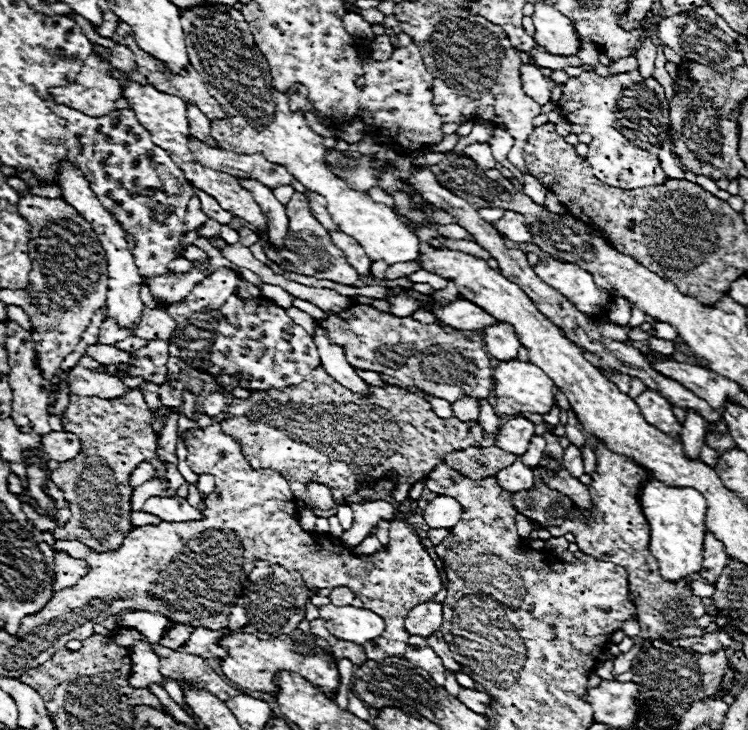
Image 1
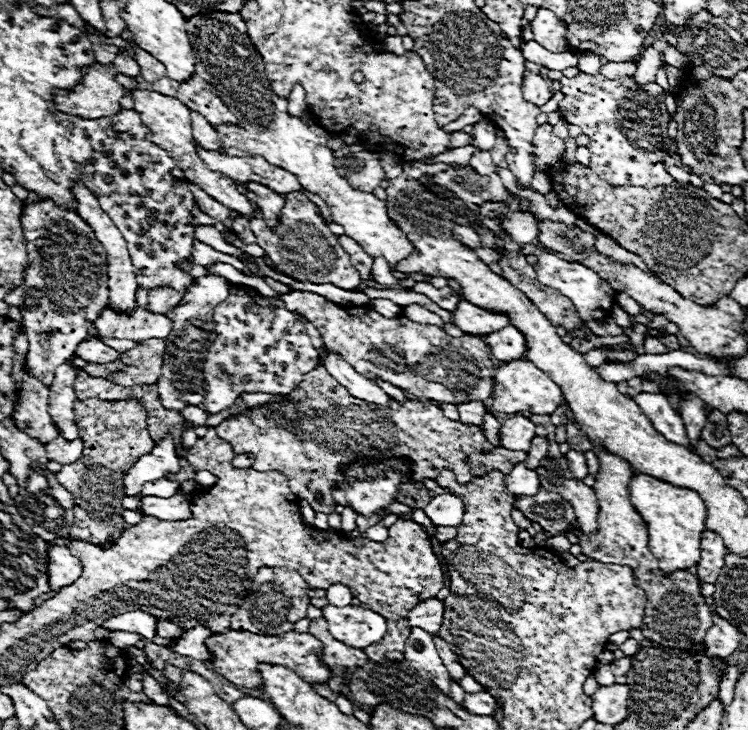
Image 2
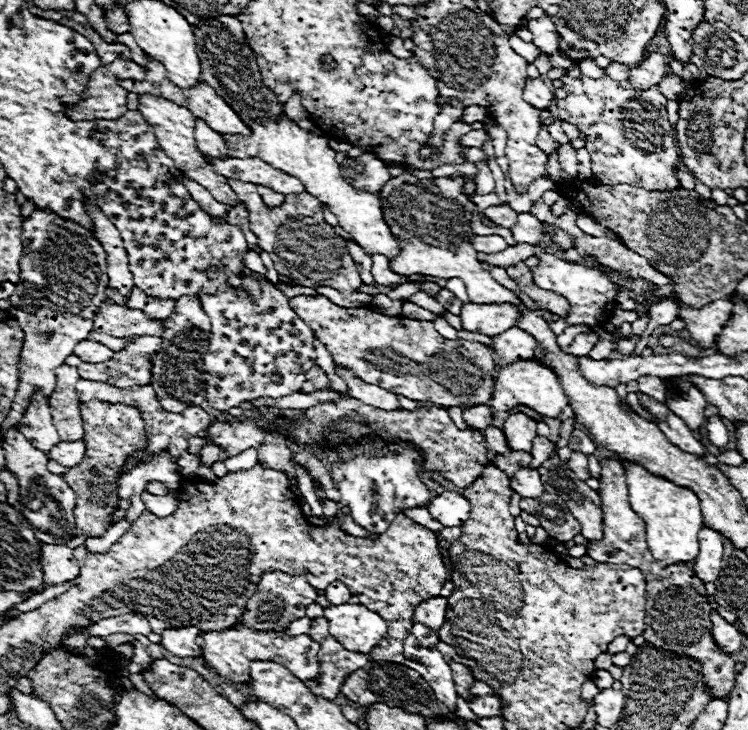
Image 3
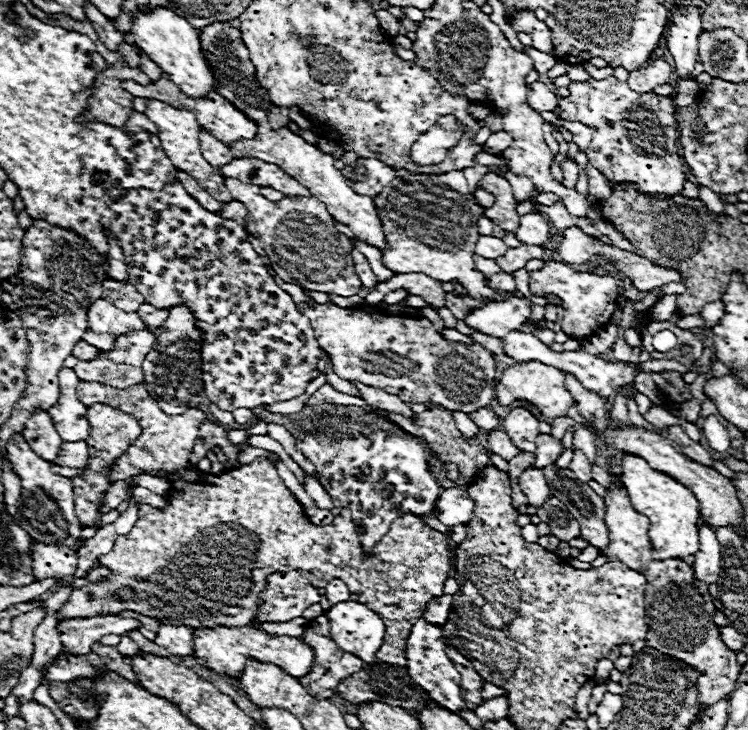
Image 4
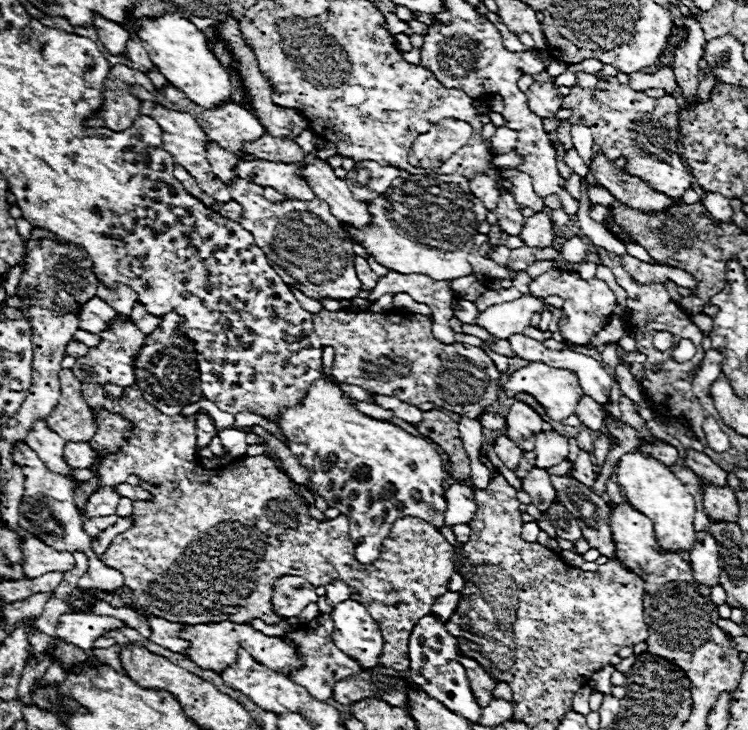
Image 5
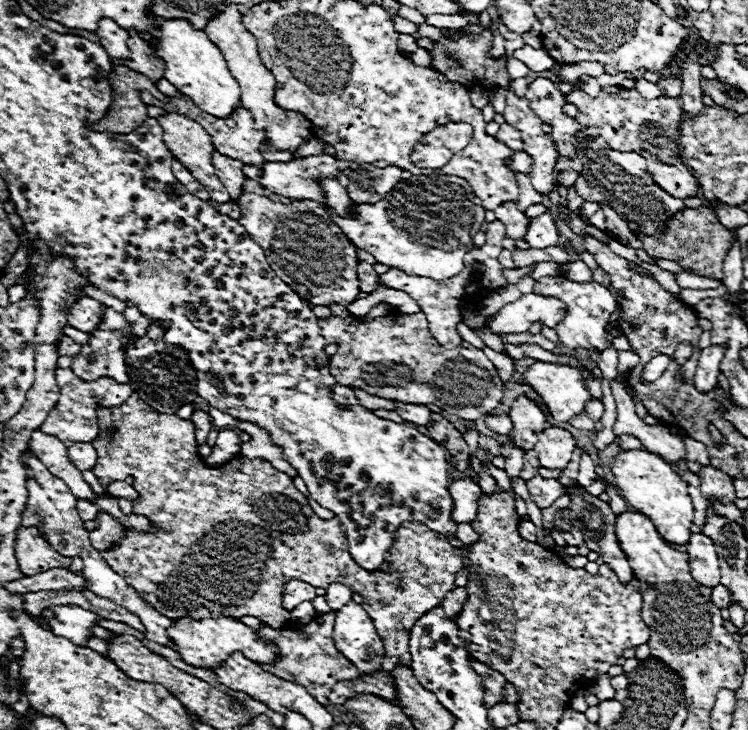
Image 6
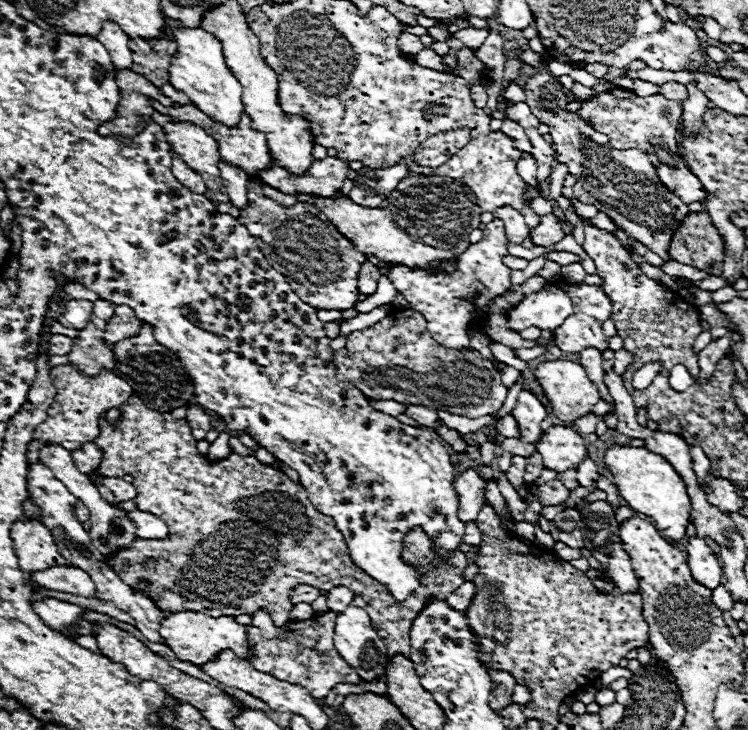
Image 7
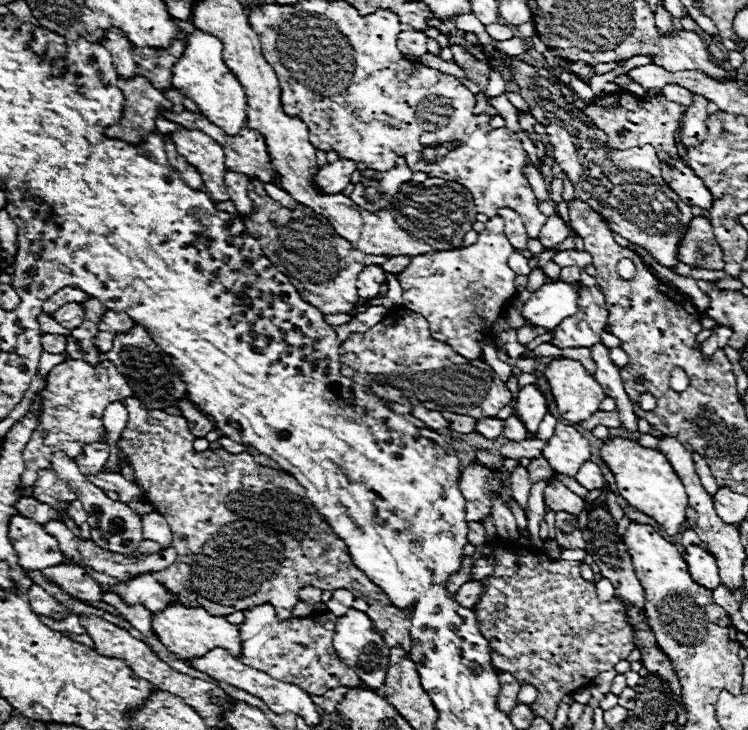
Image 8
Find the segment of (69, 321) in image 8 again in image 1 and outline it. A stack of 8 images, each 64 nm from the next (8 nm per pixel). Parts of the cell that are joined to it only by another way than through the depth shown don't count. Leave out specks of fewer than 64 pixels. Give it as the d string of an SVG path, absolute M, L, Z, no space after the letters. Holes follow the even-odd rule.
M146 308L142 312L140 326L134 330L134 336L146 338L146 340L170 342L174 330L176 330L176 320L172 316L168 316L164 310ZM106 318L98 332L98 344L116 344L128 336L132 336L130 330L124 330L124 328L116 326L116 322L112 318Z

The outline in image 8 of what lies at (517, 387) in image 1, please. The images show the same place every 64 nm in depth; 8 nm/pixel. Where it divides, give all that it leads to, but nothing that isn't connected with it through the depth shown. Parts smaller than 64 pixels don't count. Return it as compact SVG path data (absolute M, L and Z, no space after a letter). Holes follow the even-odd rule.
M558 358L544 368L560 418L580 422L590 418L606 398L604 388L576 360Z

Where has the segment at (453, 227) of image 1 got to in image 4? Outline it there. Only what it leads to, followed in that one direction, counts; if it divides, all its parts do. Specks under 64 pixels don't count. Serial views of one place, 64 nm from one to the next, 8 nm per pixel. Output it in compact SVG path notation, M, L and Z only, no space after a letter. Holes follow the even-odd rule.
M480 236L476 242L476 254L484 256L484 258L498 258L508 250L508 246L504 244L504 240L496 238L496 236Z

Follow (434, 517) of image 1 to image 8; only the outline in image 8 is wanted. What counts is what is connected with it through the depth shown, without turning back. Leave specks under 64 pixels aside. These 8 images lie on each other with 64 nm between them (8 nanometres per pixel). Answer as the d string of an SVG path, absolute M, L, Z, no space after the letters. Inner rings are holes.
M470 464L464 468L458 490L464 494L466 500L466 520L480 522L486 514L490 514L492 494L502 494L502 478L498 474L488 472L478 464Z

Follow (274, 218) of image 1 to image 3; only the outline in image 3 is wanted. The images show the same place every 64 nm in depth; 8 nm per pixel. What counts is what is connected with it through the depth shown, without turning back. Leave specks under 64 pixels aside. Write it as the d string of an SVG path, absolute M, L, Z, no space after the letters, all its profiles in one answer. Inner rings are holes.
M256 186L256 190L262 196L262 200L264 200L266 206L276 208L276 206L280 206L280 202L284 202L284 194L278 194L278 192L274 192L274 190L266 188L266 186Z

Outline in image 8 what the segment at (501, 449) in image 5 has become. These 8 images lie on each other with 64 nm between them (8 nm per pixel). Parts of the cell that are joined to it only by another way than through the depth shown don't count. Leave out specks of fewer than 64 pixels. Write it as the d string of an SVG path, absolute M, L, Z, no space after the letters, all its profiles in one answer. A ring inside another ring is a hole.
M520 464L514 472L508 474L508 486L510 486L510 490L512 490L514 500L516 500L522 508L526 508L526 504L528 504L528 492L530 492L532 482L528 480L528 472L526 472L526 468L524 468L522 464Z

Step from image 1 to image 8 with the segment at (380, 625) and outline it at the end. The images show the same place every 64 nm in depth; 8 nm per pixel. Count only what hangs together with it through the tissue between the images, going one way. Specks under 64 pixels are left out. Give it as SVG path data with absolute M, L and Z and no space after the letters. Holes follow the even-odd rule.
M352 608L352 610L348 610L348 614L344 614L344 616L338 618L338 622L336 622L334 650L346 662L346 666L350 666L352 670L356 670L358 678L368 688L382 688L384 686L384 676L386 676L386 668L388 668L390 650L384 644L382 636L374 630L370 618L364 612Z

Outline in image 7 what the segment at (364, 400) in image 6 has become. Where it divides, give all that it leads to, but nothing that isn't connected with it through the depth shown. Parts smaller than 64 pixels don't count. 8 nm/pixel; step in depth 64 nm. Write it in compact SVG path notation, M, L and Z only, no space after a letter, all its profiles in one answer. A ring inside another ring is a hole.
M370 398L370 404L372 404L374 408L378 408L378 410L384 410L384 412L390 414L390 416L398 416L398 414L404 412L404 404L394 402L394 400L372 400L372 398Z

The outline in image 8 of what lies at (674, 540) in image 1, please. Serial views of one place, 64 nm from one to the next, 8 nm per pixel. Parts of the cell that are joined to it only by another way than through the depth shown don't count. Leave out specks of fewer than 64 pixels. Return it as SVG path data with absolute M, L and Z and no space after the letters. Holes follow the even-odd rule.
M614 438L606 442L600 450L604 464L610 468L616 480L616 490L618 494L634 506L638 512L648 514L658 522L666 534L676 536L680 534L684 522L686 522L686 508L688 508L688 496L684 492L684 486L666 460L662 452L656 452L652 448L644 448L638 442L632 442L628 438Z

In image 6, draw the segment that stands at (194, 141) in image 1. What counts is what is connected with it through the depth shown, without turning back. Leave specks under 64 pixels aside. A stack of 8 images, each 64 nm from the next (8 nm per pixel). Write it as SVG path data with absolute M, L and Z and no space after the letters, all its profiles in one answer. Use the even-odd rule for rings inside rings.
M328 154L320 156L308 156L308 158L298 158L292 162L264 162L262 166L242 166L242 172L246 178L256 180L264 188L270 188L272 192L292 198L292 200L322 200L324 194L320 192L318 180L324 176L336 176L336 158Z

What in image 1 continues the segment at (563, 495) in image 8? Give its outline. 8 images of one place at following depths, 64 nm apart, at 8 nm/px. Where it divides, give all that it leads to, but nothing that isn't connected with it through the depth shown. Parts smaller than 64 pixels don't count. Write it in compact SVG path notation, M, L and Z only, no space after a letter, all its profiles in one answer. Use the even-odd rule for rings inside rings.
M518 458L512 466L506 466L504 470L498 470L496 480L500 482L500 486L504 486L504 490L516 492L516 490L528 490L534 484L534 474Z

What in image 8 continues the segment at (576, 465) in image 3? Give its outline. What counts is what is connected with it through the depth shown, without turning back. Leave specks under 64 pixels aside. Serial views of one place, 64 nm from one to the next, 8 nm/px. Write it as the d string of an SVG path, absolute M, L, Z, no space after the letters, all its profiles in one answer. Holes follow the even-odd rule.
M588 460L588 462L584 462L584 466L580 466L580 470L576 472L576 476L574 476L586 490L594 490L594 488L602 488L604 486L604 476L602 476L602 472L600 472L600 468L592 462L592 460Z

